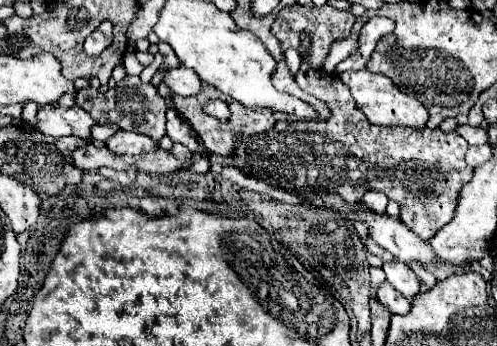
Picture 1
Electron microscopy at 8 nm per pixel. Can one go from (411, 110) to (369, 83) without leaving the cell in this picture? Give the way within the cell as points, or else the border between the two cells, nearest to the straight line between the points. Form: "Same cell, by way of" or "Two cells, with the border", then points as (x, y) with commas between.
Same cell, by way of (383, 99)

